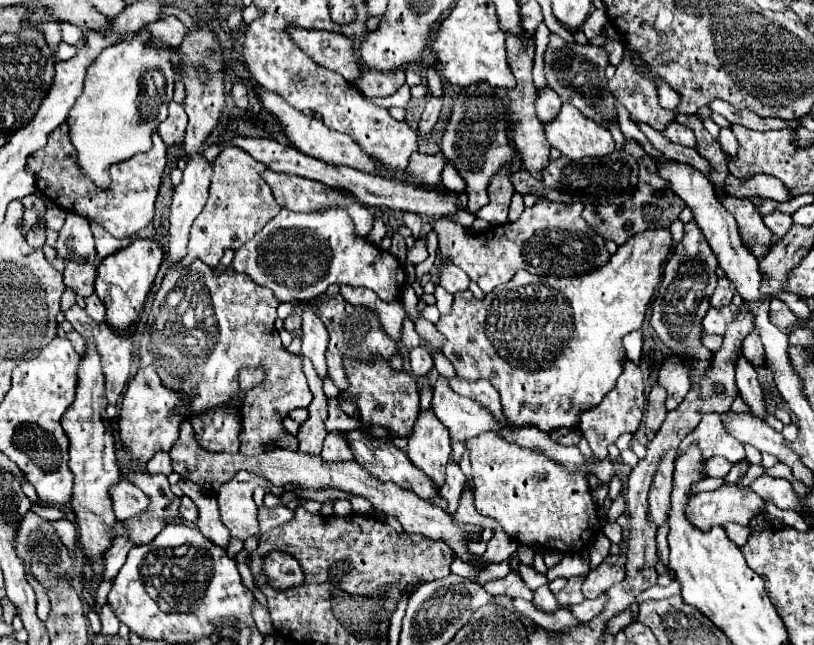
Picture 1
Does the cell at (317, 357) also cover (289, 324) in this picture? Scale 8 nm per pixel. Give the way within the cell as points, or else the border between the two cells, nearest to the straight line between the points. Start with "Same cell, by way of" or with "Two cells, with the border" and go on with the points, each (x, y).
Two cells, with the border (302, 339), (301, 327), (303, 327), (303, 321), (301, 319), (303, 319), (303, 309), (301, 307), (305, 307), (307, 301)

